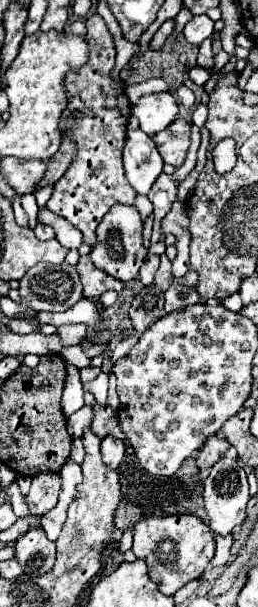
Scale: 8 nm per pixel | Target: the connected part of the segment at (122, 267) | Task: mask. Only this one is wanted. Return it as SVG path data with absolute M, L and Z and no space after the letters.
M115 205L111 211L107 211L107 215L97 227L97 245L91 249L91 261L95 263L95 267L103 269L107 275L123 283L133 281L139 275L139 267L147 255L147 249L143 247L141 229L143 229L141 215L135 207Z

